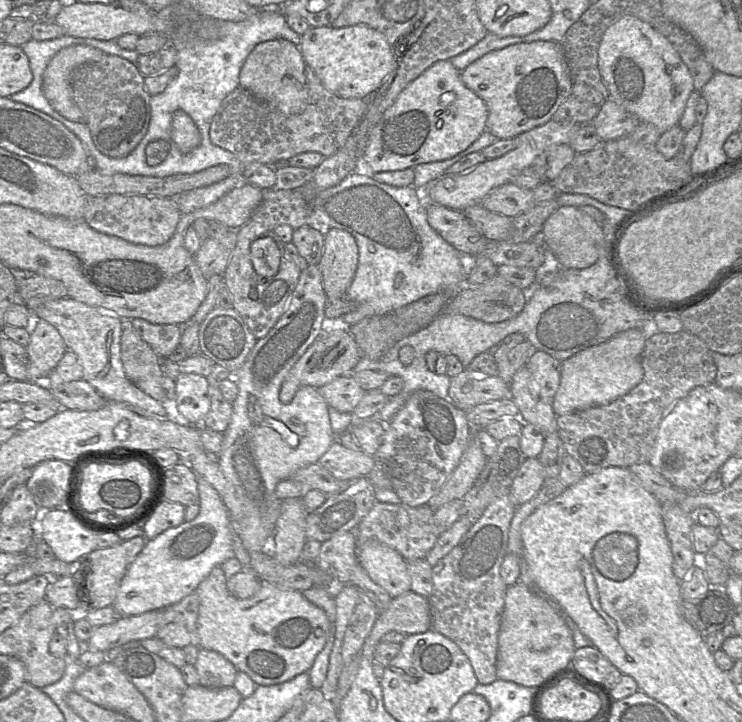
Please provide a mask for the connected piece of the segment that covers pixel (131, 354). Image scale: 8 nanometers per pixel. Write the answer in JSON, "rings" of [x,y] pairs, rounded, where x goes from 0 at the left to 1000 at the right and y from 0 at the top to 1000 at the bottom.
{"rings":[[[174,440],[163,442],[167,446],[162,492],[171,524],[205,551],[225,558],[218,537],[221,517],[216,507],[216,493],[189,467]]]}

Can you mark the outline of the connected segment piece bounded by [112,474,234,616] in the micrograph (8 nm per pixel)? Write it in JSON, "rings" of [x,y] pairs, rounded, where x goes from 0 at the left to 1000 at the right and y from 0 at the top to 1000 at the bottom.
{"rings":[[[264,657],[270,708],[257,722],[248,722],[201,748],[164,799],[152,842],[162,853],[179,853],[222,843],[267,813],[290,784],[315,771],[311,756],[310,715],[294,681]]]}

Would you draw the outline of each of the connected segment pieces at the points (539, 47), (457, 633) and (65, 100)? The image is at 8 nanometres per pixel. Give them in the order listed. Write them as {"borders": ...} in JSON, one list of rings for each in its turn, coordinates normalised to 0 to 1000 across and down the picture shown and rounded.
{"borders":[[[[721,57],[713,60],[691,61],[681,66],[659,72],[631,90],[625,97],[623,97],[620,101],[620,107],[625,118],[654,141],[658,150],[655,180],[666,187],[671,194],[697,191],[701,186],[706,183],[714,181],[722,176],[736,172],[740,166],[743,166],[744,161],[755,148],[755,145],[768,132],[771,132],[772,111],[768,105],[765,89],[760,78],[757,64],[755,60],[745,57]]],[[[687,683],[668,690],[620,751],[582,787],[584,817],[577,828],[581,871],[609,886],[623,900],[635,918],[644,946],[651,949],[671,940],[671,882],[683,816],[674,798],[674,785],[683,766],[685,737],[695,702]]],[[[98,62],[81,69],[65,87],[58,104],[59,133],[80,158],[98,169],[111,169],[111,155],[98,137],[96,105],[101,96],[117,86],[135,84],[142,73],[115,62]]]]}

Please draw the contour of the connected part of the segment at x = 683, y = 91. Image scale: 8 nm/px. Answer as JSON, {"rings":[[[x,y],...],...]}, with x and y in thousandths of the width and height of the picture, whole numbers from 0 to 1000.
{"rings":[[[841,22],[815,42],[806,65],[806,96],[821,136],[864,169],[877,170],[891,183],[915,172],[926,137],[935,126],[930,100],[904,60],[879,36],[854,22]]]}

